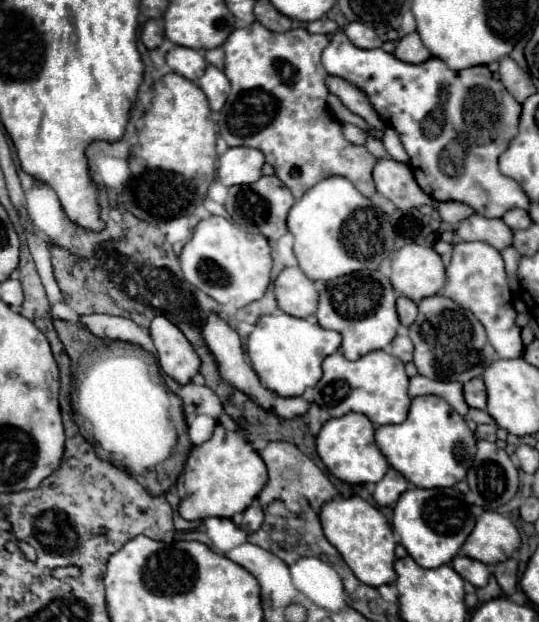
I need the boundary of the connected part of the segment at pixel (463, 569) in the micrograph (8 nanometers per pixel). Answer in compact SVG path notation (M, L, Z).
M456 556L456 558L452 560L452 568L454 568L464 580L468 580L468 582L474 584L474 586L486 586L488 576L490 576L486 564L476 562L476 560L468 558L468 556Z

